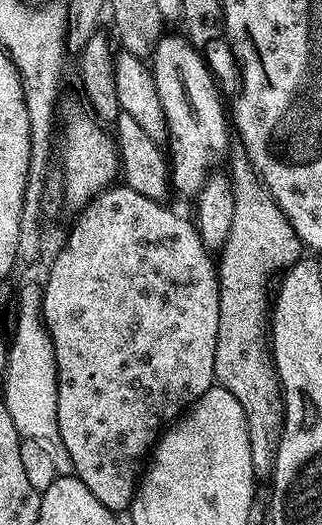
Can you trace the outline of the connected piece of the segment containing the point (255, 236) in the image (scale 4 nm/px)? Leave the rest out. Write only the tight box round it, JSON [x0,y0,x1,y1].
[214,150,302,473]

